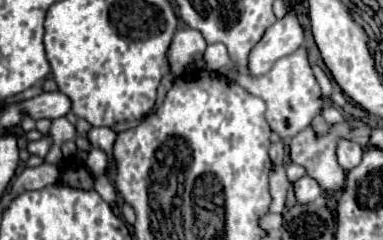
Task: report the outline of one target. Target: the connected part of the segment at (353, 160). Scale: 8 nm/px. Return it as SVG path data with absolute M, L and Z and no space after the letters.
M342 139L342 141L338 143L338 163L340 163L346 171L350 171L352 167L358 167L358 165L360 165L362 153L364 153L364 149L362 149L360 145L352 143L352 141Z

